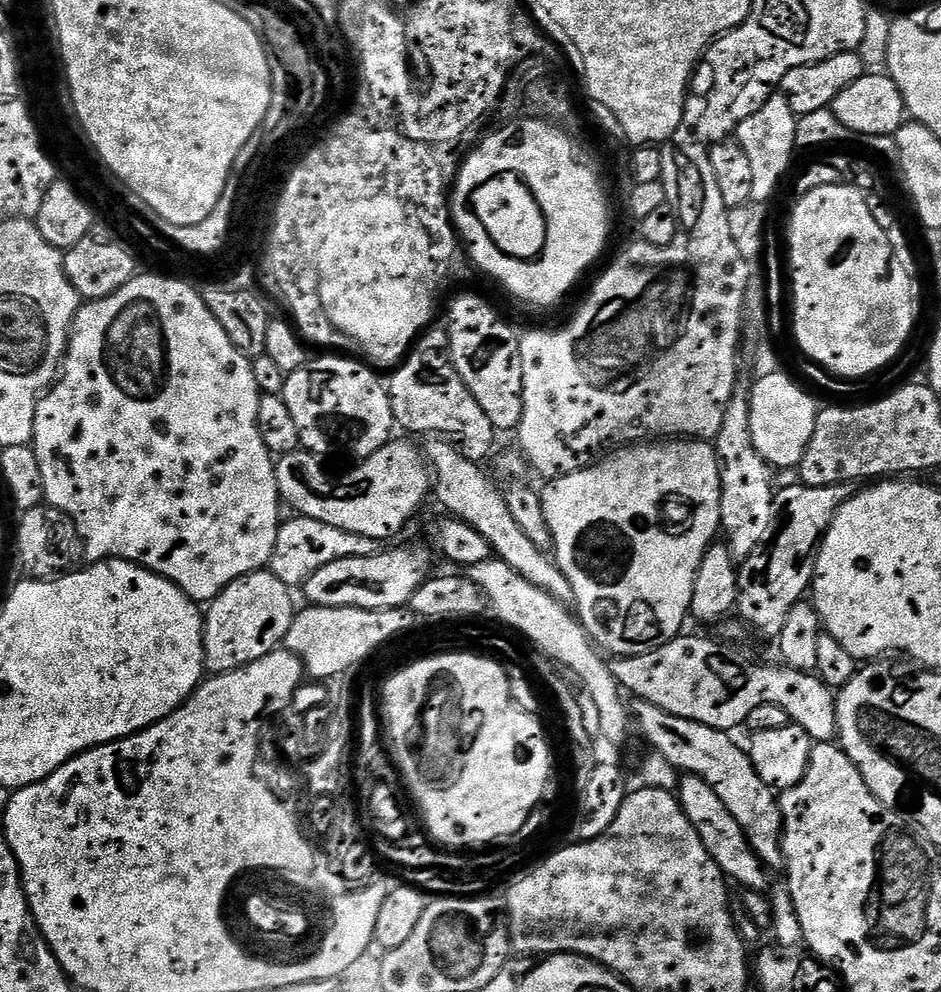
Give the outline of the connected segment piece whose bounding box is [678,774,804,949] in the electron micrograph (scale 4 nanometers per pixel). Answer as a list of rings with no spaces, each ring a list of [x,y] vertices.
[[[684,774],[678,780],[678,799],[681,810],[694,826],[698,838],[702,838],[702,846],[706,846],[706,850],[714,858],[714,862],[720,867],[720,871],[724,873],[725,877],[729,881],[737,880],[744,890],[770,893],[772,904],[770,932],[776,935],[777,942],[781,944],[779,947],[781,949],[801,947],[804,944],[802,926],[798,922],[798,914],[794,910],[794,902],[790,898],[787,887],[780,886],[773,892],[770,891],[773,873],[767,864],[760,861],[760,856],[750,846],[742,826],[738,826],[734,814],[730,814],[730,810],[726,810],[726,802],[722,802],[722,798],[718,798],[715,787],[707,784],[700,776]]]

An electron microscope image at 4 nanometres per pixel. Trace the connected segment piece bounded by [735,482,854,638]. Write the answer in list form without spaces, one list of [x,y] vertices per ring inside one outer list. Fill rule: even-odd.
[[[793,482],[789,488],[776,493],[776,527],[766,551],[758,550],[742,561],[736,577],[738,594],[735,611],[756,632],[779,637],[782,626],[794,606],[809,595],[812,577],[816,575],[816,553],[820,541],[832,525],[838,510],[854,495],[852,484],[834,486],[806,486]]]

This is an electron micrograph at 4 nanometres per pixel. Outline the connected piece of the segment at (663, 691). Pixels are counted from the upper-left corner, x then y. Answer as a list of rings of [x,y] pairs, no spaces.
[[[681,634],[675,636],[668,644],[662,644],[658,648],[651,648],[648,652],[643,652],[640,656],[617,656],[611,661],[610,667],[614,678],[620,684],[621,689],[625,693],[633,692],[637,697],[637,701],[653,704],[658,706],[664,712],[674,714],[678,718],[686,718],[687,720],[693,720],[699,724],[705,724],[711,728],[718,729],[719,732],[728,732],[739,726],[747,725],[750,714],[756,707],[763,704],[769,704],[770,706],[782,706],[782,710],[786,710],[789,721],[798,725],[802,730],[806,730],[806,734],[810,734],[810,738],[816,744],[830,744],[837,739],[838,736],[838,710],[836,709],[837,693],[828,684],[821,682],[820,677],[810,672],[799,672],[793,668],[787,666],[779,666],[775,668],[772,664],[755,664],[748,656],[743,656],[736,648],[731,648],[728,644],[719,644],[716,640],[707,640],[704,636],[687,636],[687,634]]]

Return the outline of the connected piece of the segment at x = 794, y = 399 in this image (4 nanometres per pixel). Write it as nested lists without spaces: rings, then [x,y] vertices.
[[[772,372],[764,376],[750,391],[750,434],[754,438],[754,450],[773,469],[795,469],[810,446],[810,434],[814,434],[818,404],[804,388],[799,388],[784,372]]]

